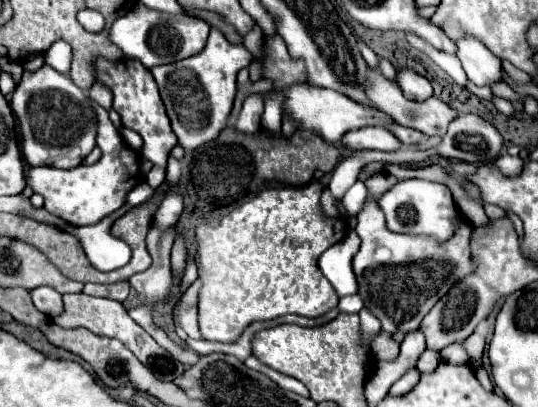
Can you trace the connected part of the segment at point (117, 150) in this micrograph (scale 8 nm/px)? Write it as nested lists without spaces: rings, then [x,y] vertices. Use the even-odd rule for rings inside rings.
[[[100,105],[94,107],[98,111],[98,147],[102,157],[94,165],[80,165],[74,169],[56,169],[56,167],[30,167],[26,171],[26,183],[44,197],[44,209],[76,227],[80,225],[96,225],[104,217],[118,211],[128,193],[144,183],[144,175],[140,171],[140,155],[122,139],[120,131],[108,117],[108,111]]]

